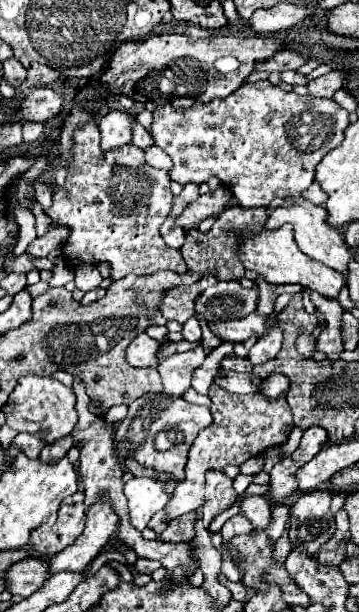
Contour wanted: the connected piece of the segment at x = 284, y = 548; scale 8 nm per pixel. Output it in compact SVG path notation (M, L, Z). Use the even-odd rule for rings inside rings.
M290 515L288 517L288 524L286 524L286 532L276 540L276 548L274 548L274 558L280 562L280 560L286 560L288 554L292 552L292 542L288 538L288 528L290 528Z

